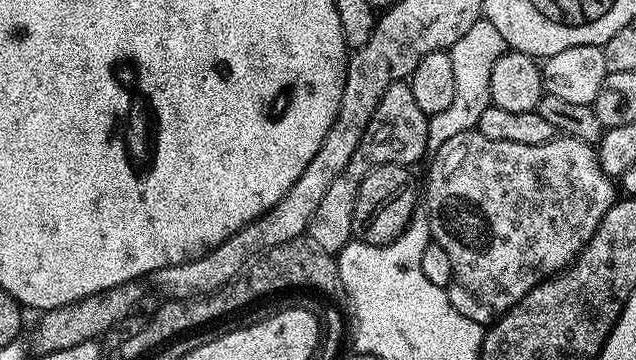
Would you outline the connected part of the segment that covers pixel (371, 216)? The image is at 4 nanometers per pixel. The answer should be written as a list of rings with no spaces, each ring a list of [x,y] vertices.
[[[384,164],[373,168],[365,175],[359,186],[359,194],[355,198],[355,210],[353,211],[353,234],[360,243],[390,244],[409,225],[409,221],[413,219],[419,208],[419,188],[418,185],[417,188],[413,185],[413,176],[409,172],[412,171],[404,164]]]

